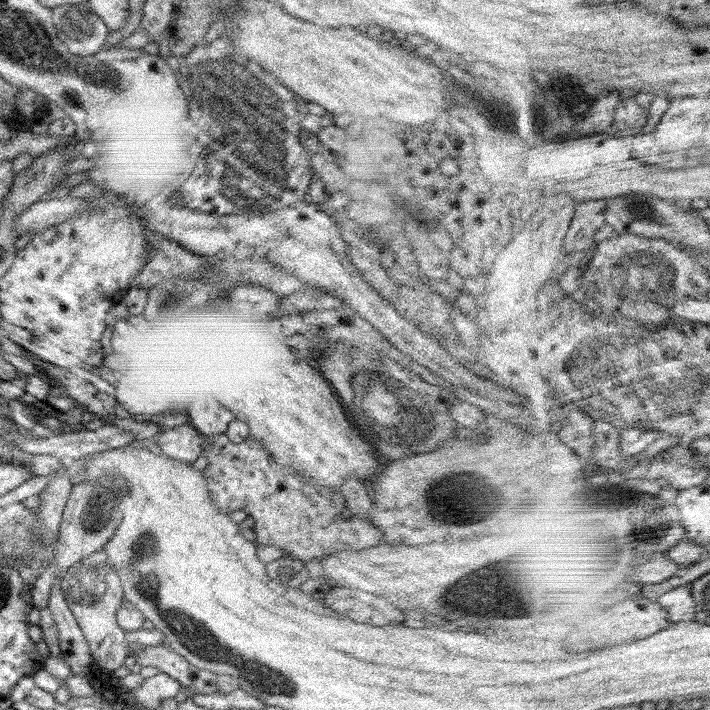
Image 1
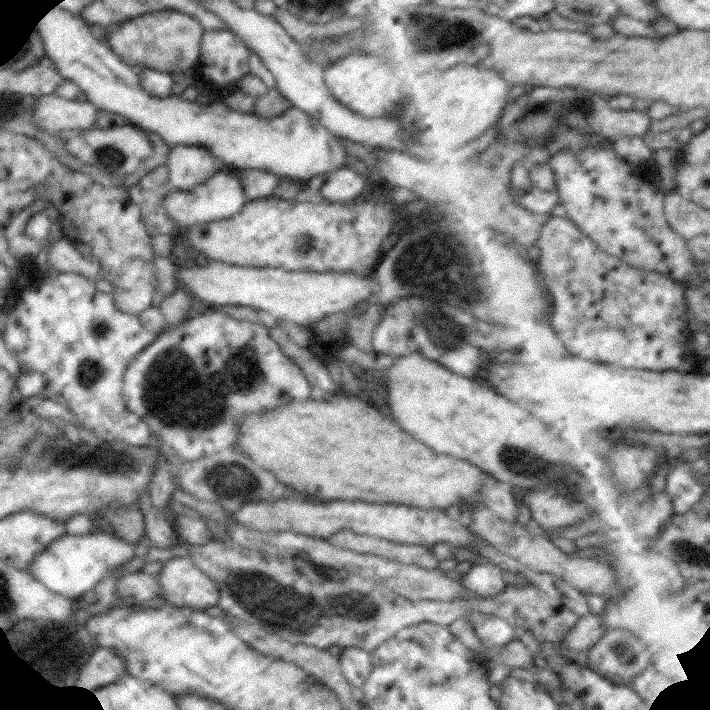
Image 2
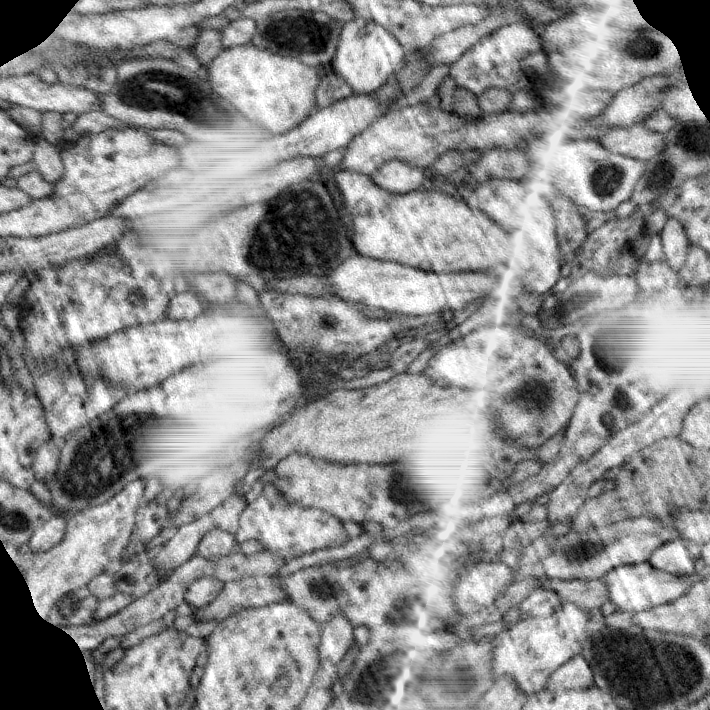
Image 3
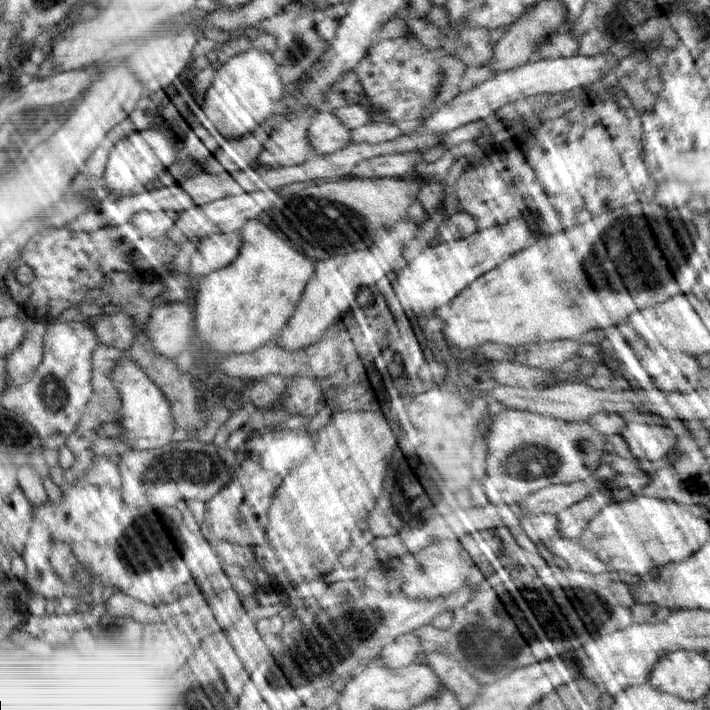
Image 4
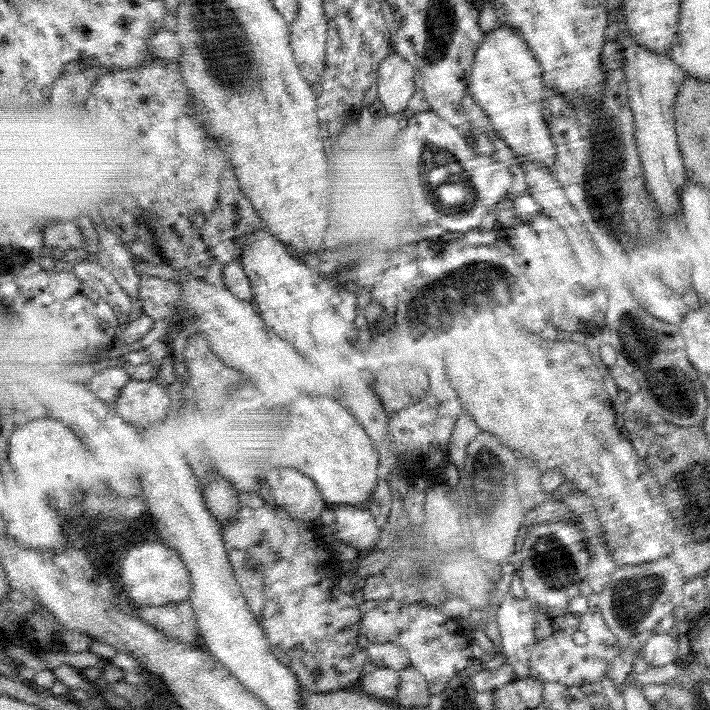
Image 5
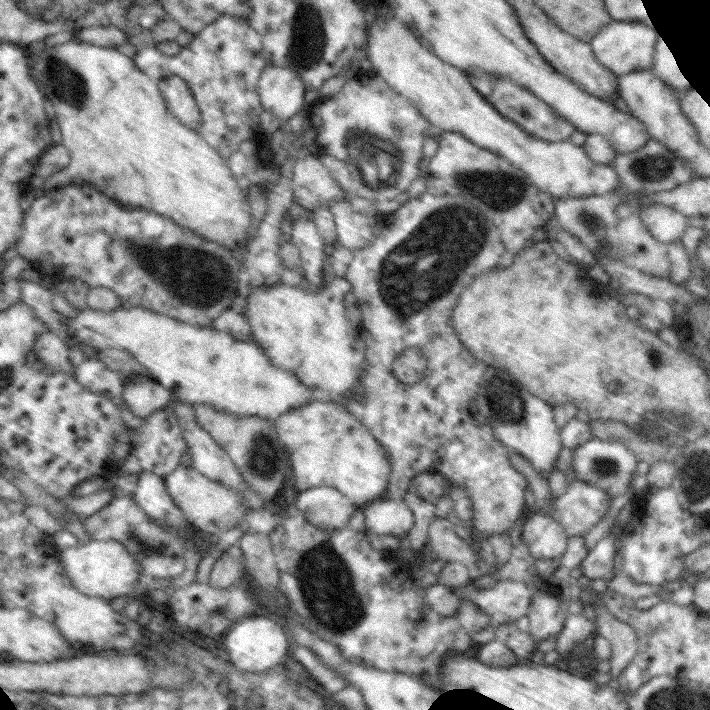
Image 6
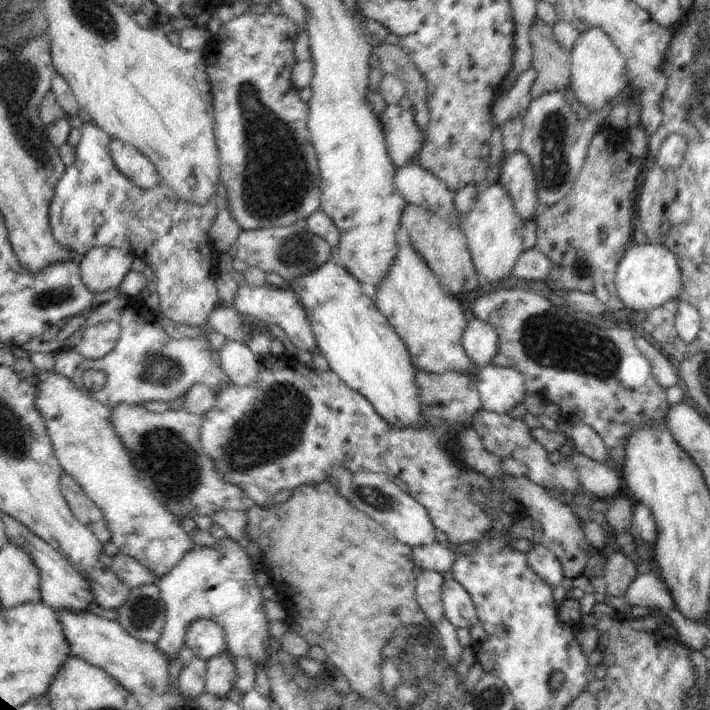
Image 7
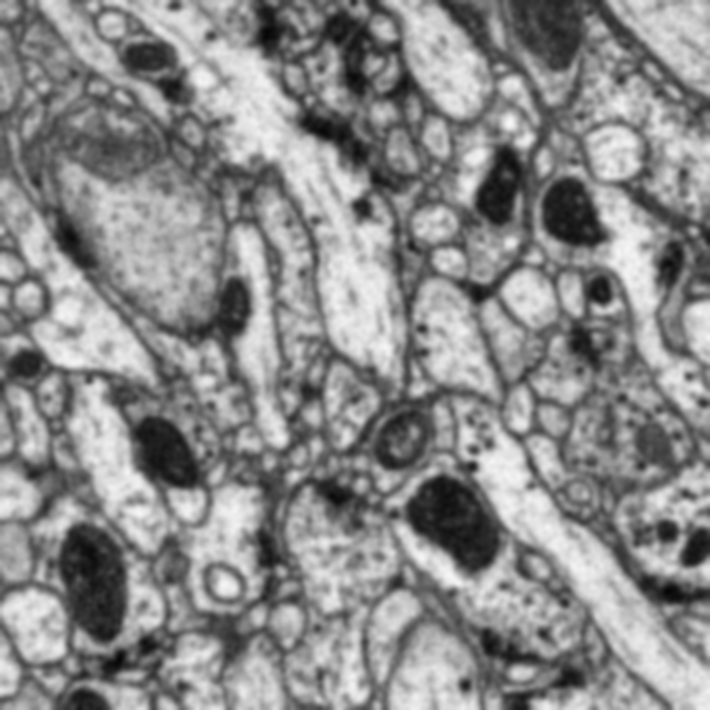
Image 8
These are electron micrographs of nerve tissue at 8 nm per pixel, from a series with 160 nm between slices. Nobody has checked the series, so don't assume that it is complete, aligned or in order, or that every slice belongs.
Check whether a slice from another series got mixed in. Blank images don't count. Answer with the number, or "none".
1

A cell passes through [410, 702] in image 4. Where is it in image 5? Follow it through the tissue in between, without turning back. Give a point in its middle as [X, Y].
[706, 350]

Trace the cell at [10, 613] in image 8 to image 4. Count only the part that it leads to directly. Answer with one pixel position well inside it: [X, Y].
[687, 675]

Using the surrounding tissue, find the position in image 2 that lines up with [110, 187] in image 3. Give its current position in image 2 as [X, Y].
[606, 219]

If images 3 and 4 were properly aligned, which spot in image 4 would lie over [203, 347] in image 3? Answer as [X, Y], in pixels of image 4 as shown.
[480, 253]

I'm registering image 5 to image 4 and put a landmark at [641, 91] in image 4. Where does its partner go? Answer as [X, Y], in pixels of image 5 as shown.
[68, 80]

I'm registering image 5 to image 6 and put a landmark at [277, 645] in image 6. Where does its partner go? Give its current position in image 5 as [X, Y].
[174, 588]

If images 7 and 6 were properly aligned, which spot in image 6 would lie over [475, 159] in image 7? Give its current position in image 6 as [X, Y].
[163, 463]

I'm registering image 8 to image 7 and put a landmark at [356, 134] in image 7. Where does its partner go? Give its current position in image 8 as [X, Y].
[528, 479]

